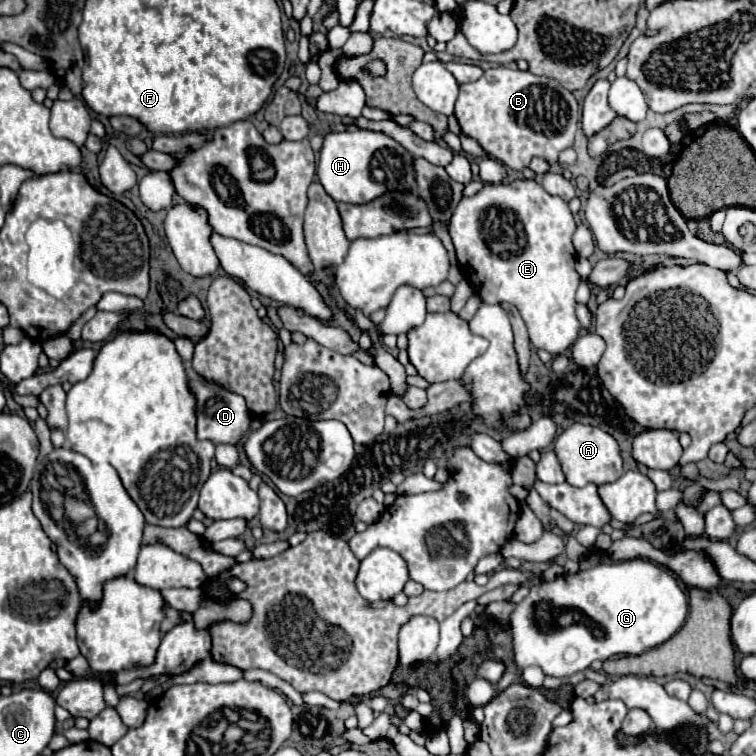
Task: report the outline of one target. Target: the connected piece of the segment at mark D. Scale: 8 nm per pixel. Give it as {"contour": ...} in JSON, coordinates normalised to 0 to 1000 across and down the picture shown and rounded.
{"contour":[[[270,500],[251,503],[251,516],[259,526],[259,577],[265,582],[278,582],[288,590],[288,587],[315,587],[325,577],[333,548],[328,545],[325,532],[317,521],[299,516],[286,505],[272,505]]]}

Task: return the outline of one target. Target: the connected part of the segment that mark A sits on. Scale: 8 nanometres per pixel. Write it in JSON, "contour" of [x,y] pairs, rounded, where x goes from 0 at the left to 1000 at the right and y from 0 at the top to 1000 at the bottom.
{"contour":[[[757,561],[749,566],[733,585],[733,598],[743,614],[749,638],[757,643],[775,643],[775,640],[802,640],[812,638],[825,627],[823,619],[823,603],[815,582],[802,574],[799,569],[791,569],[786,563],[775,561]]]}

